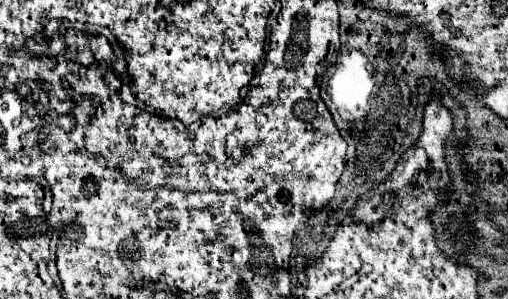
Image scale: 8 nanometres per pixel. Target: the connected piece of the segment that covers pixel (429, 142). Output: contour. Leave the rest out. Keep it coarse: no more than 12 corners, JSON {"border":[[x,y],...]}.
{"border":[[437,99],[425,107],[425,149],[439,171],[439,187],[449,183],[445,137],[453,131],[451,113]]}

